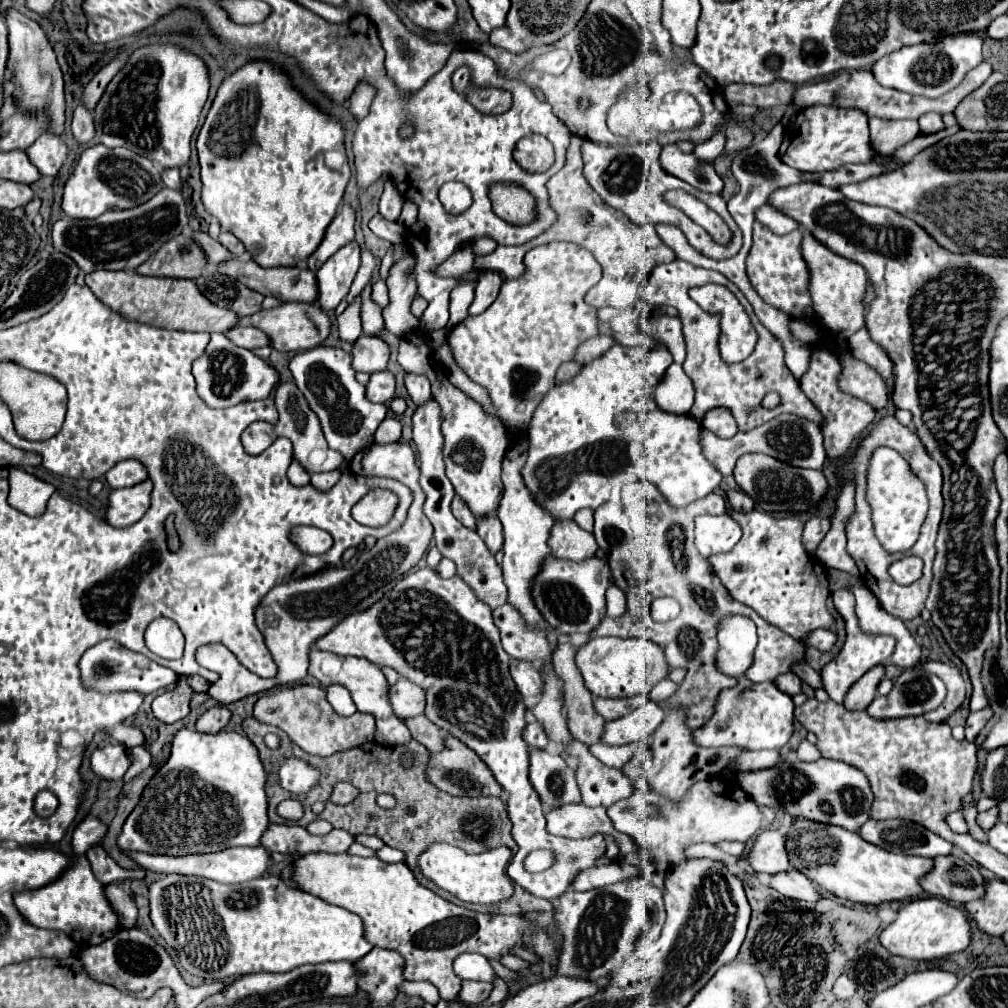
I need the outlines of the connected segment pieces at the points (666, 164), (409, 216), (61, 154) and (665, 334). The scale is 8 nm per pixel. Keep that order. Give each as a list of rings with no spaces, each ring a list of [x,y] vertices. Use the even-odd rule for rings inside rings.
[[[666,144],[662,148],[660,164],[672,176],[692,184],[702,192],[722,192],[722,178],[716,174],[714,166],[700,162],[692,152],[682,152],[676,144]]]
[[[404,202],[404,208],[402,208],[398,222],[404,226],[412,226],[416,222],[416,206],[412,202]]]
[[[42,134],[28,150],[26,150],[30,162],[38,168],[42,176],[56,176],[60,166],[66,160],[66,144],[62,138],[54,134]]]
[[[664,314],[662,318],[658,318],[658,322],[654,324],[654,336],[668,346],[670,354],[674,356],[674,362],[678,364],[684,362],[684,356],[686,356],[684,336],[680,332],[680,320],[676,316]]]

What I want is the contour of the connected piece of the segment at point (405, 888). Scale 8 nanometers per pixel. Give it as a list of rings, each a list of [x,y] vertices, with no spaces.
[[[312,852],[294,860],[292,878],[302,892],[358,914],[364,924],[364,938],[376,948],[390,948],[404,956],[404,978],[432,982],[446,1002],[458,998],[460,978],[454,974],[452,962],[464,952],[478,952],[496,960],[508,954],[512,946],[528,942],[542,958],[554,954],[554,944],[546,932],[524,938],[528,922],[520,915],[478,914],[456,906],[420,886],[404,862],[388,864],[376,856],[362,858],[346,852]]]

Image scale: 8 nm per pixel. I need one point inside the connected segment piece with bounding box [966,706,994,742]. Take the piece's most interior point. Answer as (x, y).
(977, 720)

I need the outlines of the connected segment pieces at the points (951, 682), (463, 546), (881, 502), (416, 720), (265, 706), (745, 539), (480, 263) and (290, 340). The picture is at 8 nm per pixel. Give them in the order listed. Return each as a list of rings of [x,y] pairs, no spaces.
[[[926,662],[926,664],[922,664],[922,670],[936,674],[948,688],[948,696],[942,705],[936,710],[928,712],[928,716],[924,716],[924,720],[948,722],[948,718],[962,706],[962,702],[966,698],[966,686],[964,686],[960,668],[952,666],[952,664],[944,664],[944,662]]]
[[[432,400],[416,408],[412,416],[412,428],[414,428],[414,444],[418,448],[418,458],[420,458],[420,486],[426,494],[424,514],[434,528],[434,544],[444,558],[450,558],[456,564],[456,574],[472,588],[476,598],[488,604],[490,610],[496,610],[498,606],[506,604],[506,588],[502,582],[500,566],[496,564],[494,556],[488,552],[480,536],[476,536],[474,530],[468,530],[462,524],[458,524],[458,520],[450,512],[450,502],[456,492],[444,474],[444,460],[442,460],[444,440],[440,432],[440,406]]]
[[[880,446],[872,452],[866,472],[866,502],[872,508],[872,524],[878,542],[886,552],[904,552],[910,550],[918,540],[920,526],[928,512],[928,498],[924,484],[912,476],[908,462],[892,448]]]
[[[414,716],[414,718],[406,718],[404,724],[408,726],[412,738],[426,746],[430,752],[440,752],[442,748],[442,736],[438,726],[434,726],[426,716]]]
[[[296,684],[262,696],[256,702],[256,720],[284,730],[292,742],[316,756],[332,756],[336,752],[373,741],[376,730],[375,718],[371,714],[357,711],[351,717],[338,716],[328,704],[324,688],[312,684]]]
[[[730,510],[730,516],[742,526],[742,538],[728,554],[710,556],[708,562],[712,564],[716,576],[722,580],[722,584],[728,588],[728,592],[734,596],[734,600],[750,606],[756,610],[766,622],[778,626],[792,638],[800,640],[814,628],[826,628],[834,624],[834,618],[830,616],[826,608],[826,600],[830,598],[830,584],[826,570],[818,560],[814,560],[802,544],[802,524],[798,518],[774,518],[765,511],[752,510],[752,512],[736,512]]]
[[[572,136],[570,146],[566,152],[566,164],[560,172],[556,172],[548,184],[548,202],[550,208],[556,212],[556,222],[536,236],[534,240],[522,244],[522,246],[498,246],[492,254],[476,258],[476,268],[478,270],[494,270],[500,272],[504,278],[520,278],[524,274],[524,254],[532,250],[534,246],[548,244],[554,240],[564,240],[564,242],[574,242],[578,246],[584,246],[590,250],[596,258],[596,262],[602,266],[602,280],[588,290],[586,294],[586,304],[594,308],[602,306],[614,306],[614,308],[624,308],[636,300],[640,284],[650,276],[654,266],[672,262],[676,256],[674,252],[660,240],[656,230],[652,226],[640,226],[630,222],[628,216],[622,212],[614,210],[606,202],[600,200],[600,196],[590,188],[586,178],[582,176],[582,156],[580,156],[580,146],[584,138]]]
[[[284,302],[272,310],[260,310],[250,318],[254,328],[260,328],[270,338],[270,348],[278,352],[300,352],[320,346],[330,334],[330,318],[326,312],[306,302]]]

